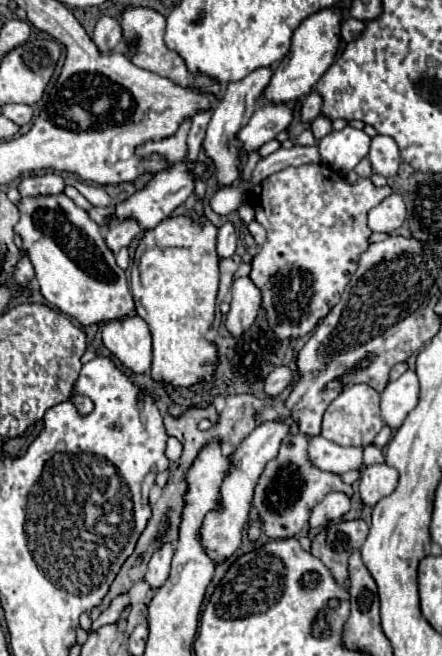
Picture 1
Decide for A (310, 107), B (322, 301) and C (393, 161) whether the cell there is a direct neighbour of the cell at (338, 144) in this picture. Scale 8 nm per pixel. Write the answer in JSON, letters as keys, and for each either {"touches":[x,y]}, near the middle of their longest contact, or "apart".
{"A":"apart","B":{"touches":[332,168]},"C":{"touches":[369,147]}}

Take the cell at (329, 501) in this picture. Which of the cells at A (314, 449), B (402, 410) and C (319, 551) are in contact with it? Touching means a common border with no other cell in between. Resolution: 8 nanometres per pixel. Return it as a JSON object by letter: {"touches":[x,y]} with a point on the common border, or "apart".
{"A":"apart","B":"apart","C":{"touches":[332,521]}}

